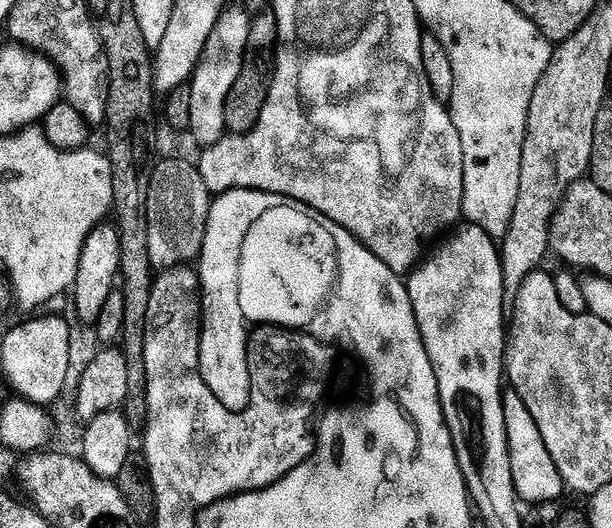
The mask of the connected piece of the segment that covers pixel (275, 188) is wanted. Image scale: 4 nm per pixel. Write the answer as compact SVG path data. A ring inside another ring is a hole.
M367 28L363 33L368 39L368 45L378 53L378 83L374 83L374 67L372 67L372 87L378 85L378 93L368 91L362 85L362 53L352 45L347 46L345 49L332 49L328 52L308 51L303 56L300 49L288 49L275 58L274 71L270 73L270 80L266 85L264 106L256 126L245 133L228 133L221 137L219 141L207 146L203 150L204 154L201 155L200 161L198 160L198 168L202 175L202 183L206 183L209 193L219 195L229 193L231 189L253 189L259 193L273 193L274 195L284 196L303 208L305 213L324 218L330 224L336 224L338 228L344 228L350 235L354 235L354 239L358 239L358 243L362 243L378 259L382 259L382 263L386 263L386 267L390 267L398 275L407 275L416 268L418 262L425 256L429 246L441 235L447 234L461 220L464 212L464 152L462 151L462 139L458 127L454 127L451 112L446 108L445 102L443 105L436 98L436 93L432 90L432 81L428 78L427 71L424 70L425 38L421 36L418 39L410 39L400 49L400 59L398 61L380 65L380 47L376 47L372 43L370 31ZM292 61L300 61L299 69L292 69ZM292 77L296 77L296 89L292 89ZM292 93L296 93L296 97L299 97L299 105L302 106L302 109L292 109L292 105L296 105L296 101L292 101ZM296 121L304 121L304 125L300 125L300 129L296 129Z

